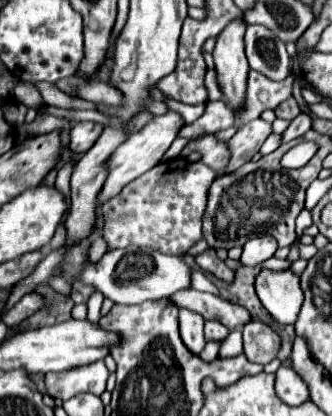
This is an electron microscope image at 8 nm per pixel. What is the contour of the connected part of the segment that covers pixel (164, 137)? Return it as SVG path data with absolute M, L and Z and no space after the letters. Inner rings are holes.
M167 110L167 114L163 114L163 116L153 116L153 120L149 120L149 124L145 124L125 144L121 144L121 148L117 148L117 152L109 160L109 176L107 176L107 182L105 182L103 190L101 190L99 204L113 198L117 192L121 192L121 188L125 184L129 184L131 180L141 176L145 170L151 170L153 166L157 166L157 162L161 162L163 154L171 146L171 142L177 138L183 124L185 124L185 120L177 112Z

